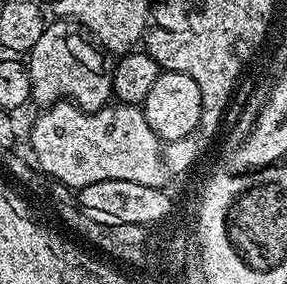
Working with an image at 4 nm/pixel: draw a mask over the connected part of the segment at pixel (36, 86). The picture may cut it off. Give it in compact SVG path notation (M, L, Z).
M52 19L25 60L31 83L31 100L39 106L70 100L86 112L106 108L113 93L109 64L103 61L102 55L100 45L88 39L80 25L70 20Z

